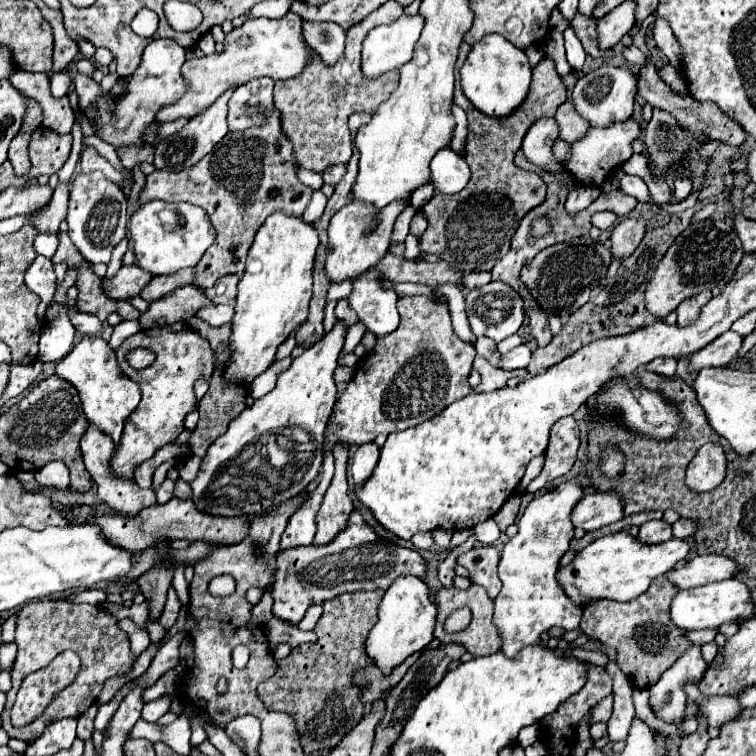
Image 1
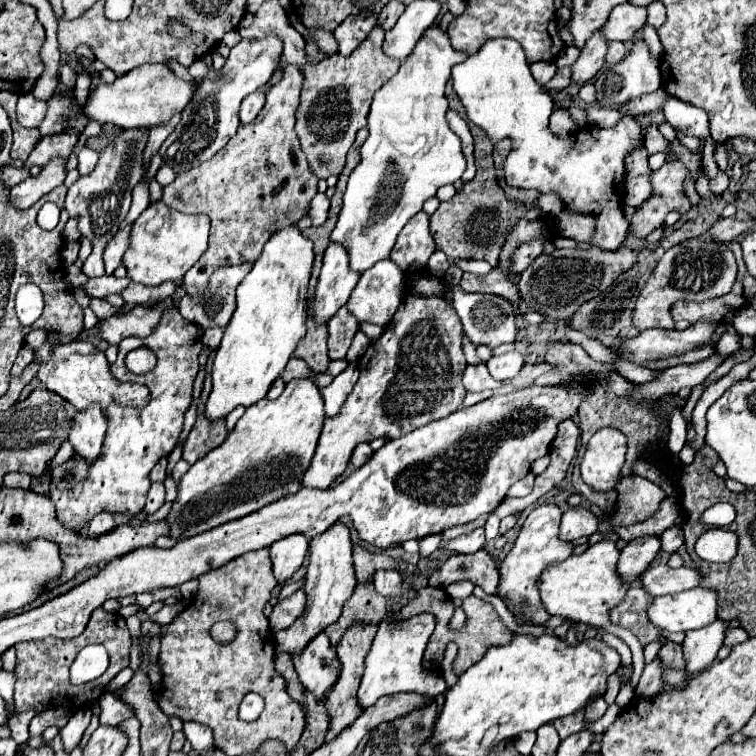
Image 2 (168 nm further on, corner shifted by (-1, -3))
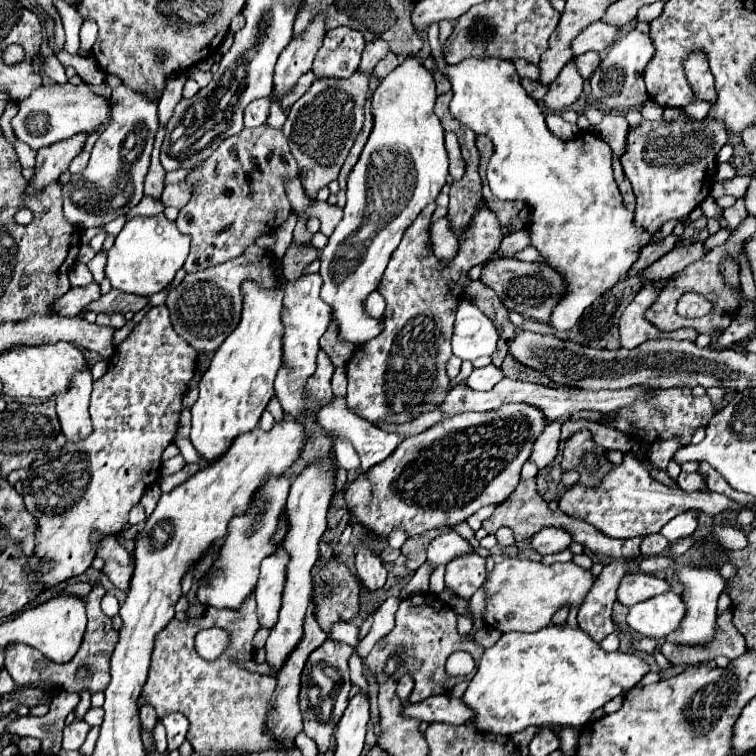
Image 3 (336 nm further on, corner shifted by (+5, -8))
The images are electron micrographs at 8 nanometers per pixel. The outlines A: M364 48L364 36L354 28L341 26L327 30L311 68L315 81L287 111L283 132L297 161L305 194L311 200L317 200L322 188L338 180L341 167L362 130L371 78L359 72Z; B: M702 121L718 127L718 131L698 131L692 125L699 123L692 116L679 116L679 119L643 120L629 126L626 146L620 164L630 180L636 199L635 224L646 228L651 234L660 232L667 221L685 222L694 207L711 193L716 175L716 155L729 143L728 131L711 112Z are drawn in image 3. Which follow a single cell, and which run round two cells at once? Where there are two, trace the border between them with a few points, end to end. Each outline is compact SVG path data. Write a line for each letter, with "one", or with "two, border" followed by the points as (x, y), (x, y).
A: two, border (358, 70), (347, 78), (325, 77), (315, 79)
B: one

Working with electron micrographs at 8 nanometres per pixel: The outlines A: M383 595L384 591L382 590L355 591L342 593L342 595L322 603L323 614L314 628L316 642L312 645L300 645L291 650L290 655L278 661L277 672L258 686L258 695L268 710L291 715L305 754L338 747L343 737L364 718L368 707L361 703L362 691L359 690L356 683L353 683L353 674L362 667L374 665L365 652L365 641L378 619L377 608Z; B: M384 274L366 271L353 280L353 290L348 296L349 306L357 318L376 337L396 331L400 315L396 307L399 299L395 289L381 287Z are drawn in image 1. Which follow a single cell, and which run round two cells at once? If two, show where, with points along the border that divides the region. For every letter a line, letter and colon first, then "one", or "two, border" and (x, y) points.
A: one
B: one

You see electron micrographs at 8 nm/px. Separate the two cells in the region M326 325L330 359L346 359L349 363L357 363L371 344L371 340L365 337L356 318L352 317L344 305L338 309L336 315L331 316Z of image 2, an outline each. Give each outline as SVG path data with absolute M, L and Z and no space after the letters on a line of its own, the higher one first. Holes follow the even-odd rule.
M340 307L336 315L331 316L327 322L327 347L332 360L346 359L354 333L358 331L359 323L352 317L347 307Z
M358 327L358 331L354 333L350 349L346 353L346 360L349 363L357 363L370 344L370 338L365 337L364 331Z

